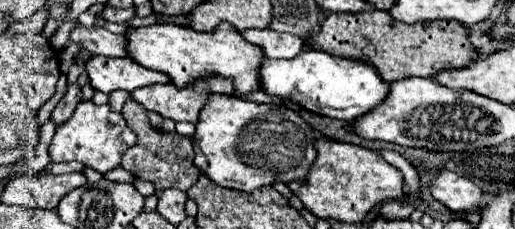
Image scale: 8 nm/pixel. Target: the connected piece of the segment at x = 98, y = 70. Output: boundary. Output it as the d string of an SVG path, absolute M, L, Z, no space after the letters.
M94 56L86 62L86 70L92 88L104 94L110 94L114 90L132 92L136 88L152 86L152 84L170 84L170 78L164 72L148 70L130 56L126 58Z

